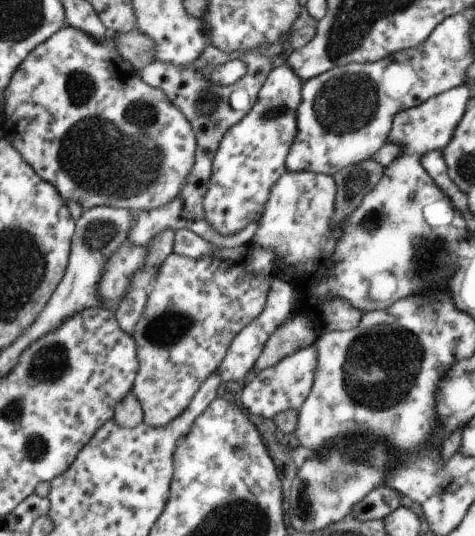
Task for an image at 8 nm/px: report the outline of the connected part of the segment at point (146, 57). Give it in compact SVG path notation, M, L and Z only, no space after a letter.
M138 28L128 33L115 34L114 41L119 54L133 64L135 71L154 62L154 40Z

